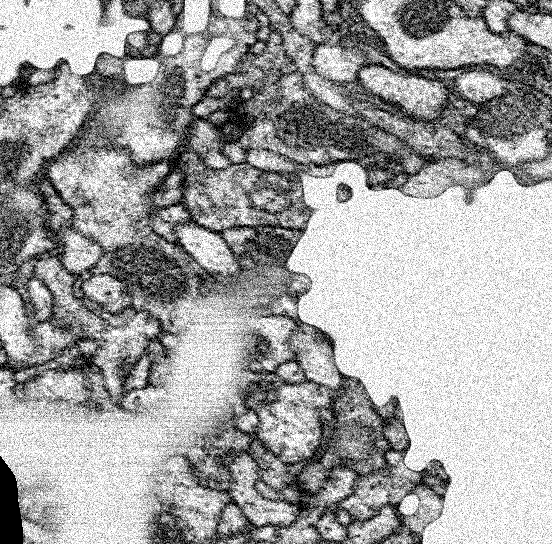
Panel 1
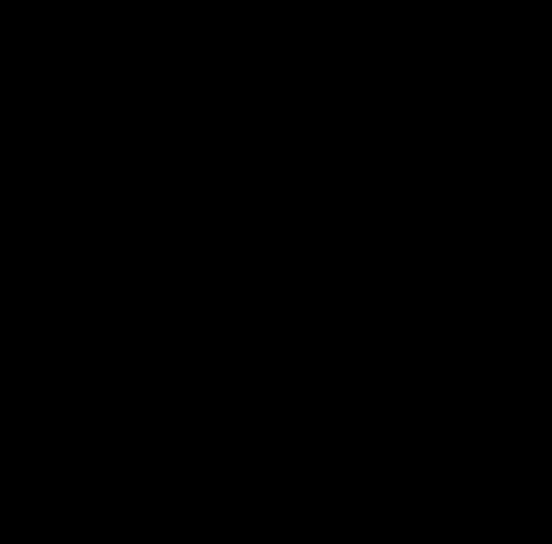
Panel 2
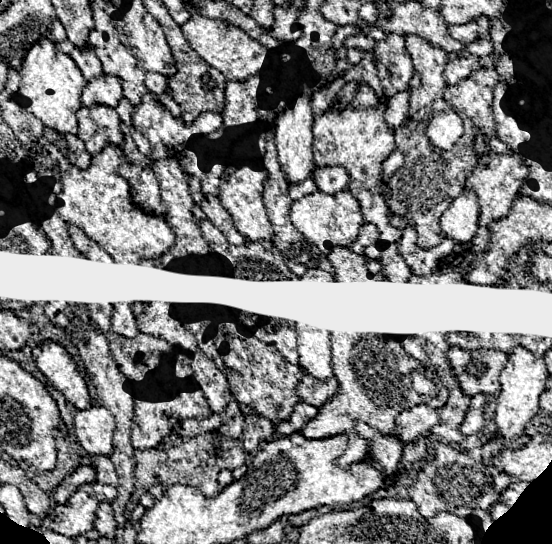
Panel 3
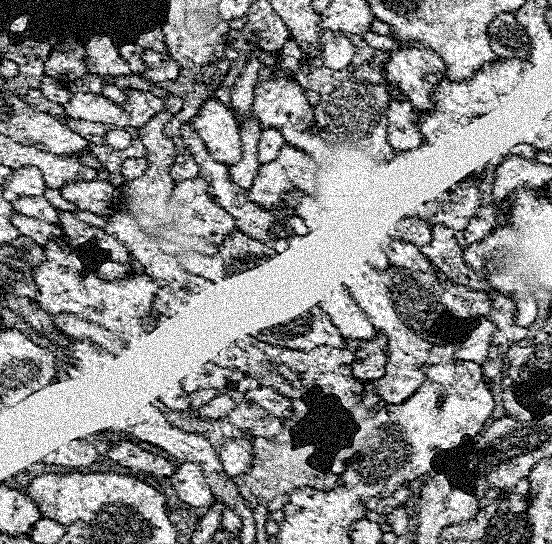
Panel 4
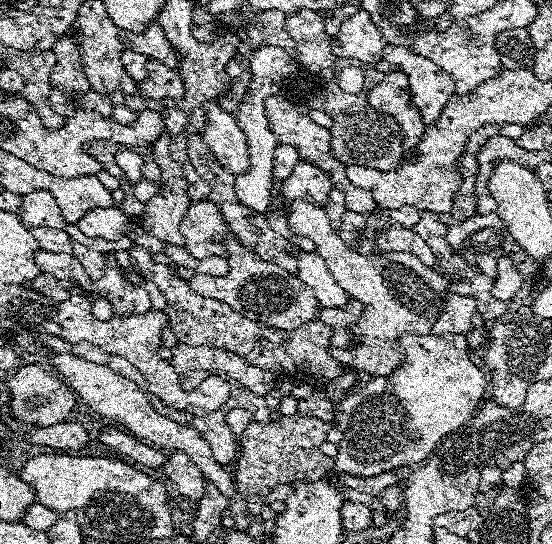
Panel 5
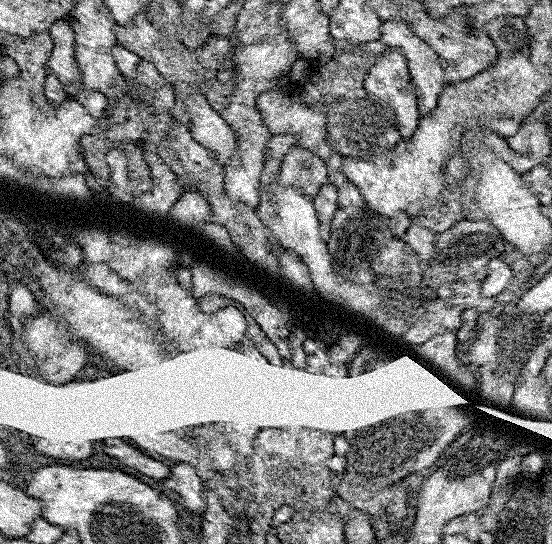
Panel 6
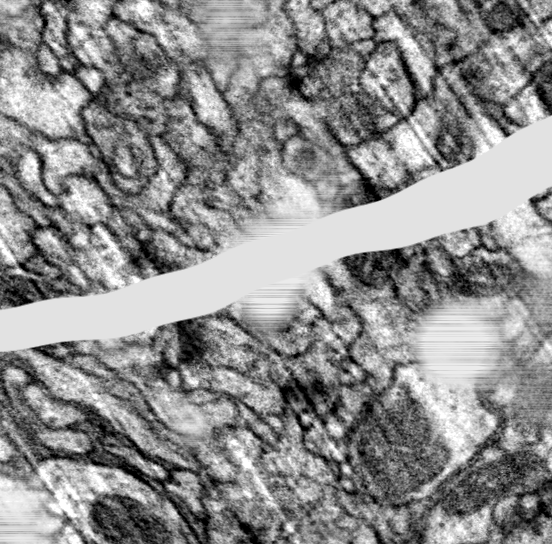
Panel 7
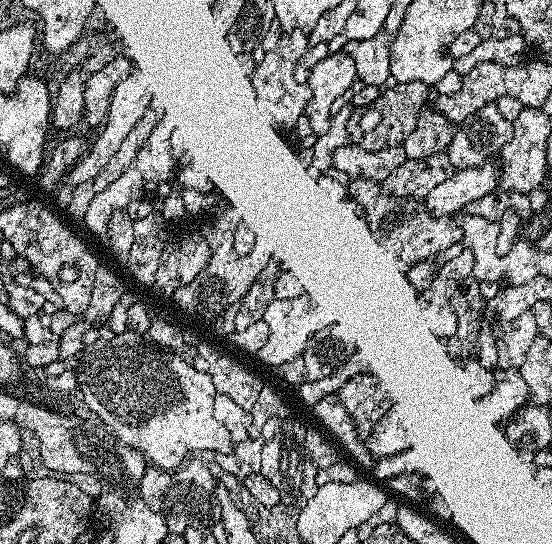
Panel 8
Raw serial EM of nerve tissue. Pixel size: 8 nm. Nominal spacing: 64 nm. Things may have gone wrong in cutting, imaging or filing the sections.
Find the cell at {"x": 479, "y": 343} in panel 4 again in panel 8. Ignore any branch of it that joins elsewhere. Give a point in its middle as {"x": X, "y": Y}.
{"x": 226, "y": 411}

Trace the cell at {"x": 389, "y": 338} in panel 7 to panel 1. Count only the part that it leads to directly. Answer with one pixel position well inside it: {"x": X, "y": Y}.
{"x": 109, "y": 196}

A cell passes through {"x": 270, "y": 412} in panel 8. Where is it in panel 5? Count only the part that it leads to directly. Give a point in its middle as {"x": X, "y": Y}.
{"x": 397, "y": 239}

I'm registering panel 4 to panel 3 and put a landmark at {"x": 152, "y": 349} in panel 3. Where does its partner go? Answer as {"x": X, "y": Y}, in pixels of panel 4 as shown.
{"x": 210, "y": 401}

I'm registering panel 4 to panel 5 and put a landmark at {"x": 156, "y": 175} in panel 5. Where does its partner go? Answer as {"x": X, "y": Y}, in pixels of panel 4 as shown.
{"x": 144, "y": 153}

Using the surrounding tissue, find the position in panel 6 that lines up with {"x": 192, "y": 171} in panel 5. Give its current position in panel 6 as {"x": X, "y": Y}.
{"x": 181, "y": 165}

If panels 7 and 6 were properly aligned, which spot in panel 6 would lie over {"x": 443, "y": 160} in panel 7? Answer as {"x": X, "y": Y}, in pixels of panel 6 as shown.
{"x": 444, "y": 191}

